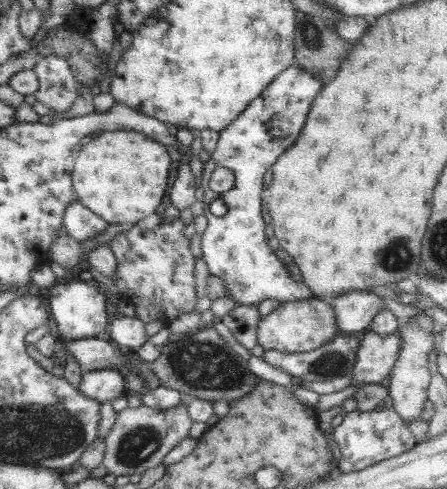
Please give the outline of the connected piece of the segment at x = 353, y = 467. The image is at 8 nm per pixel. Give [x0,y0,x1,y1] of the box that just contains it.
[333,408,415,473]

